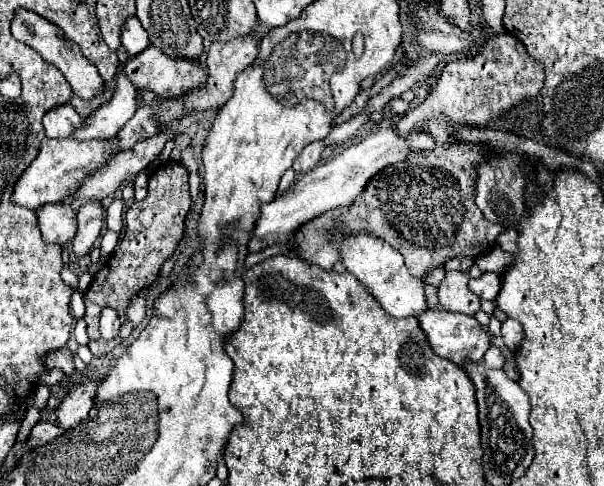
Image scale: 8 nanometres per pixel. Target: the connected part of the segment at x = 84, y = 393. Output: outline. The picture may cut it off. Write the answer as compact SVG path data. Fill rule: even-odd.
M84 382L80 386L76 386L74 390L70 390L62 402L56 408L56 416L58 416L58 426L60 428L72 428L76 426L80 420L88 418L90 408L94 406L94 392L96 392L98 382Z

